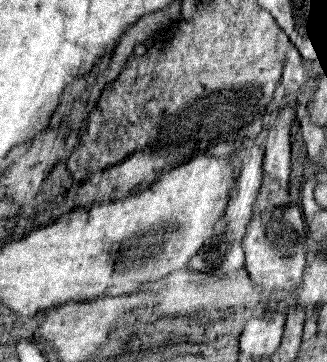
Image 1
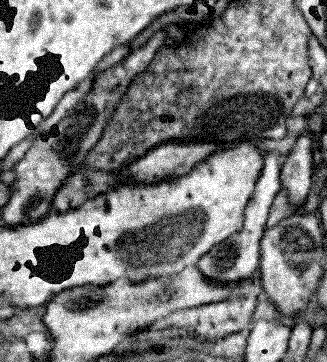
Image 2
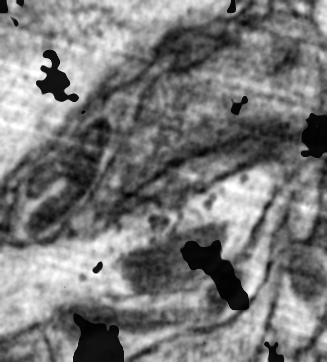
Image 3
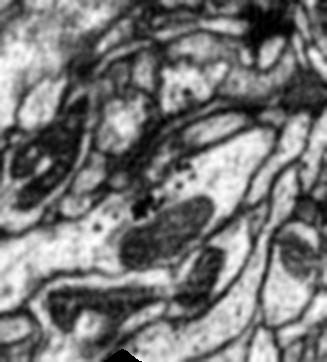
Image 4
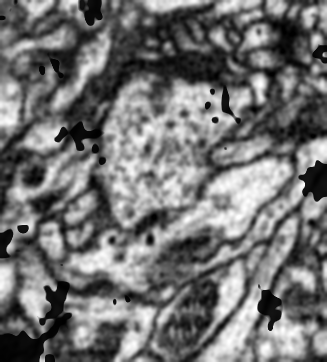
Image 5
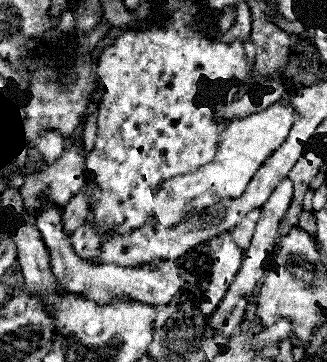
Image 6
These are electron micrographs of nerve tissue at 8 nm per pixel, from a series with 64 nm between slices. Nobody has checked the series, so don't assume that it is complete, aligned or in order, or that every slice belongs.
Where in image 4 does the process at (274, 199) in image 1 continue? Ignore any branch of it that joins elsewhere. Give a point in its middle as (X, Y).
(261, 213)

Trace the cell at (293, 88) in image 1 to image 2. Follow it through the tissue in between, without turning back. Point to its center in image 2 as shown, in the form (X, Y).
(319, 61)

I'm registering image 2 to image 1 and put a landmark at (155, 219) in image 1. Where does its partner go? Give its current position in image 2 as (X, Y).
(173, 214)

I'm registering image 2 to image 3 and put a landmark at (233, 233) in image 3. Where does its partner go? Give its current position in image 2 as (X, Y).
(223, 211)

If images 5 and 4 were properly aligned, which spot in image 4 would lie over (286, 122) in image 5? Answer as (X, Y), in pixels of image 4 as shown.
(273, 87)

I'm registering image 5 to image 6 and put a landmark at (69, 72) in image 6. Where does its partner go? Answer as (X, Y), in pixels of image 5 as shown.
(73, 76)

